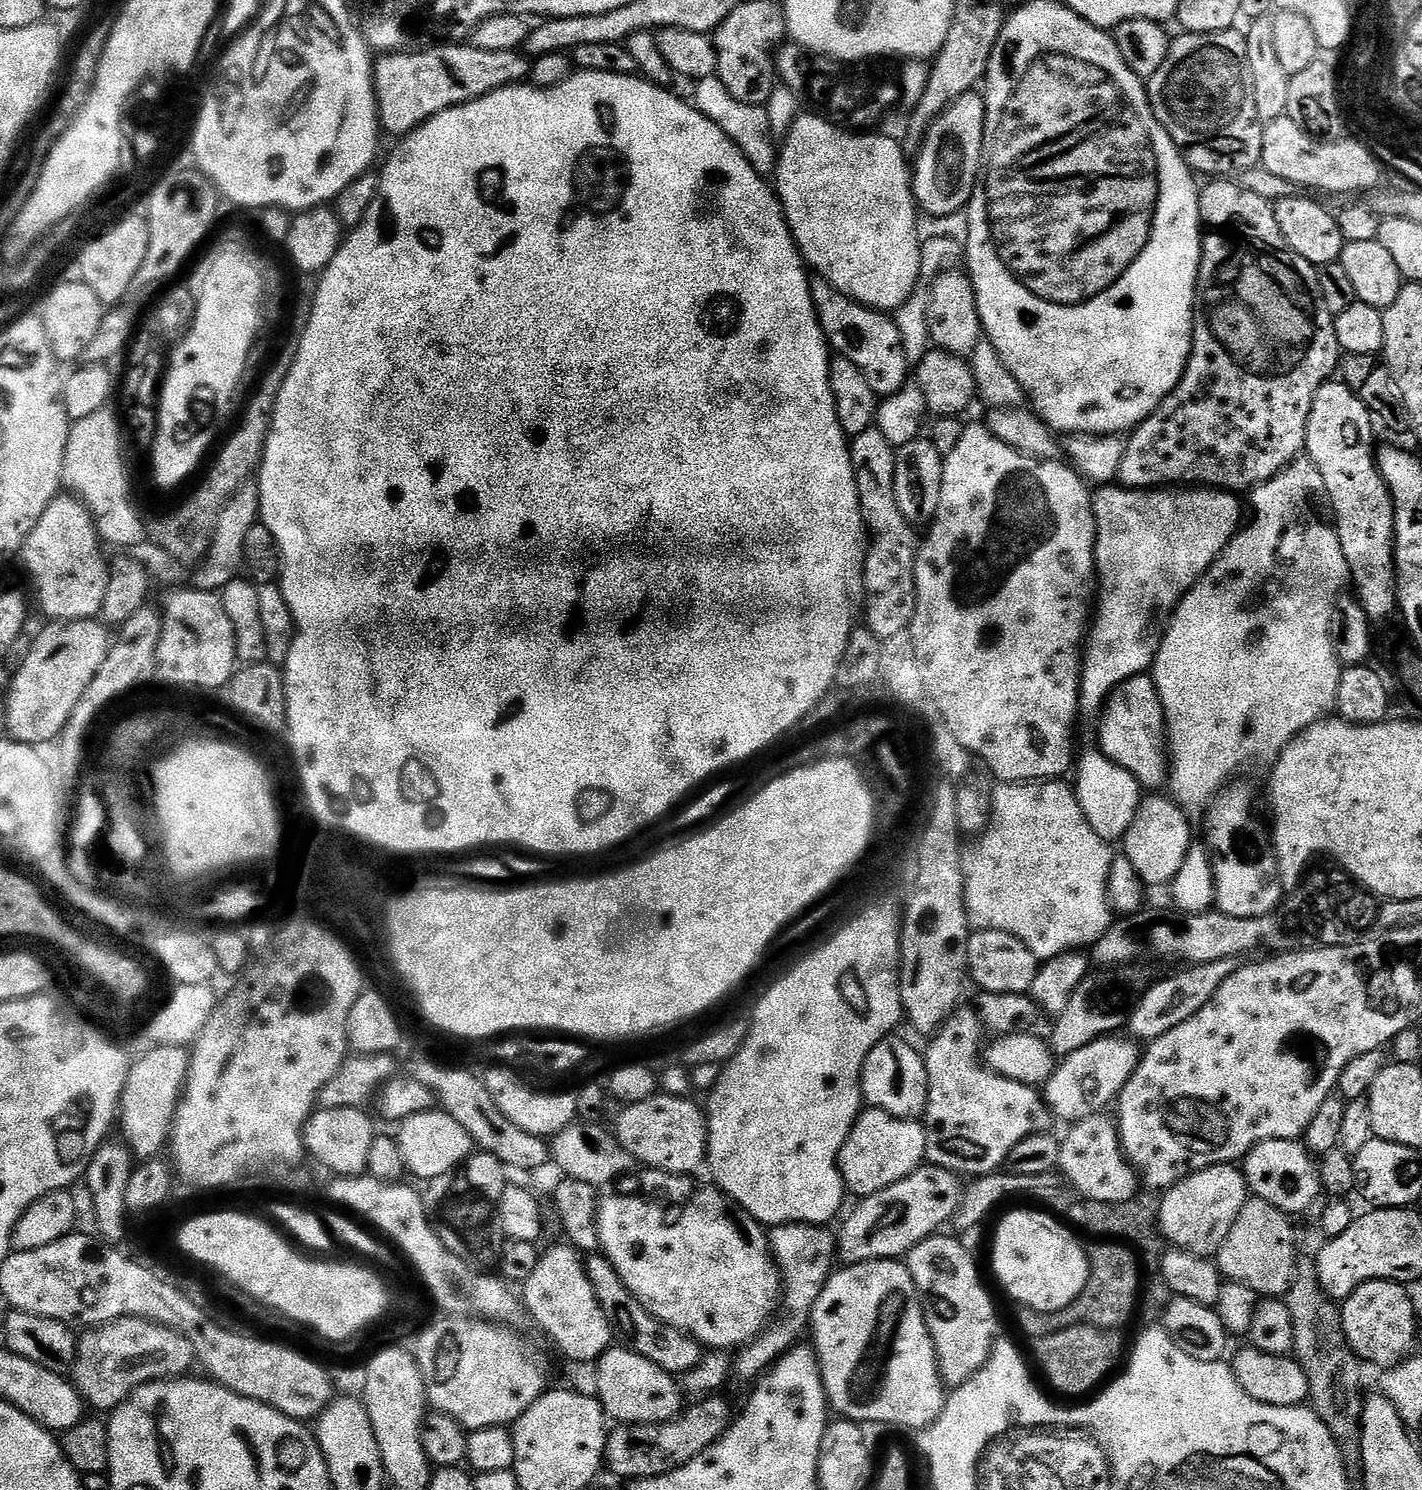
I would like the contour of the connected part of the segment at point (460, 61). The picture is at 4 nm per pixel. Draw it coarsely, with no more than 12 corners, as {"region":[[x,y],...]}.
{"region":[[441,42],[389,52],[372,79],[395,138],[499,88],[533,57]]}

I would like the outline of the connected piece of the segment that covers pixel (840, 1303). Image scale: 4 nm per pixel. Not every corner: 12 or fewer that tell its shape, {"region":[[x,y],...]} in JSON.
{"region":[[907,1263],[833,1271],[810,1325],[841,1417],[929,1428],[946,1385]]}

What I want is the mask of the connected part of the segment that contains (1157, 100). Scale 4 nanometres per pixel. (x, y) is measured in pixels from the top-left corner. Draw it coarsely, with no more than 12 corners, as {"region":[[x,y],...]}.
{"region":[[1184,32],[1146,81],[1193,173],[1260,164],[1247,35]]}

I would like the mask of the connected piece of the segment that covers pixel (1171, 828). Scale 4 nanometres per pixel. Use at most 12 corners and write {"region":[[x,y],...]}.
{"region":[[1148,794],[1122,854],[1149,889],[1171,885],[1194,843],[1189,813]]}

